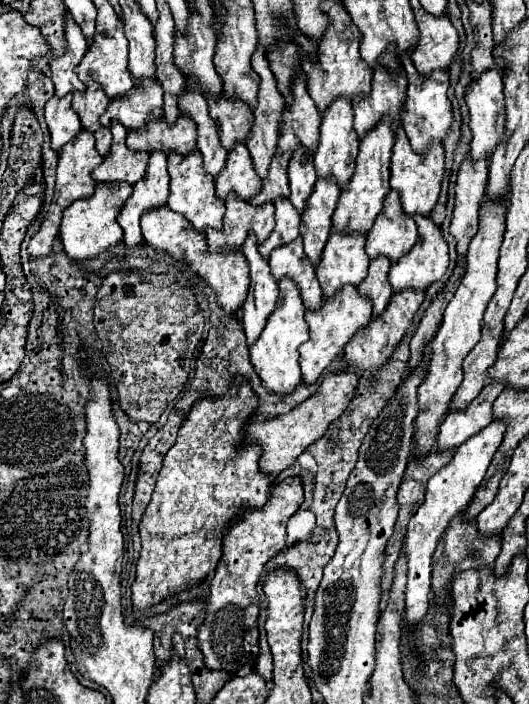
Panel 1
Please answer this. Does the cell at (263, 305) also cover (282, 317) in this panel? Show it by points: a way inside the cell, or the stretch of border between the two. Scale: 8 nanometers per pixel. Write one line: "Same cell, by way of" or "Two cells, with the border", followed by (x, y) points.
Two cells, with the border (250, 347), (254, 346), (255, 342), (259, 340), (259, 336), (261, 336), (269, 316), (275, 311), (280, 292), (278, 283)

